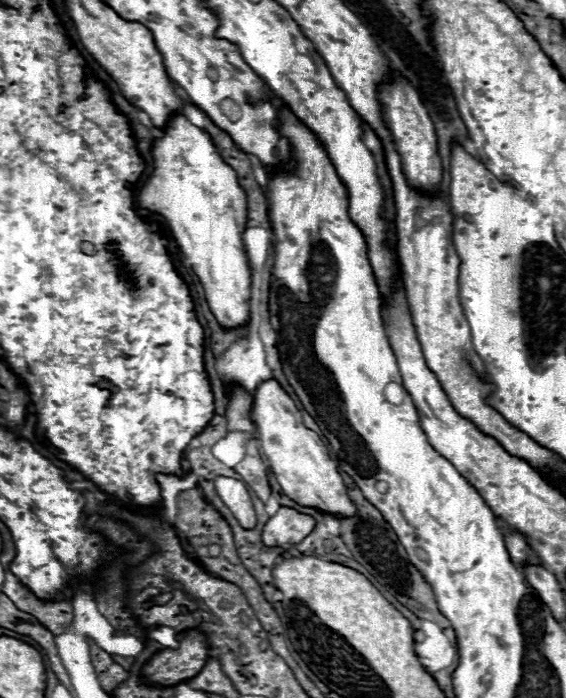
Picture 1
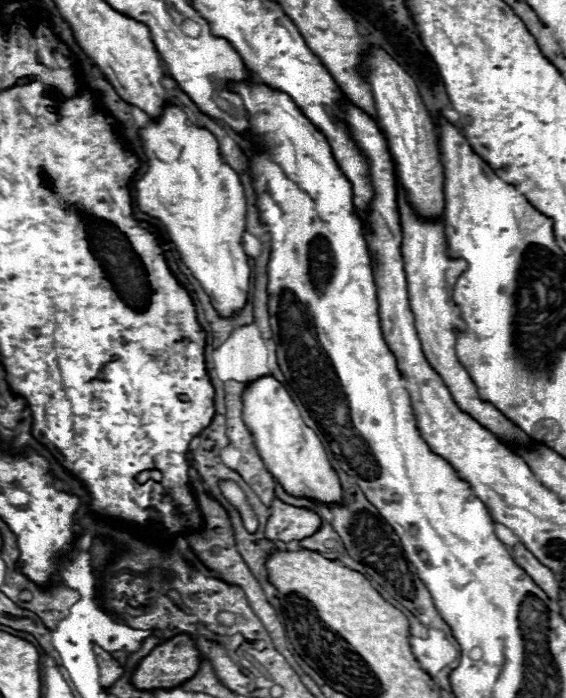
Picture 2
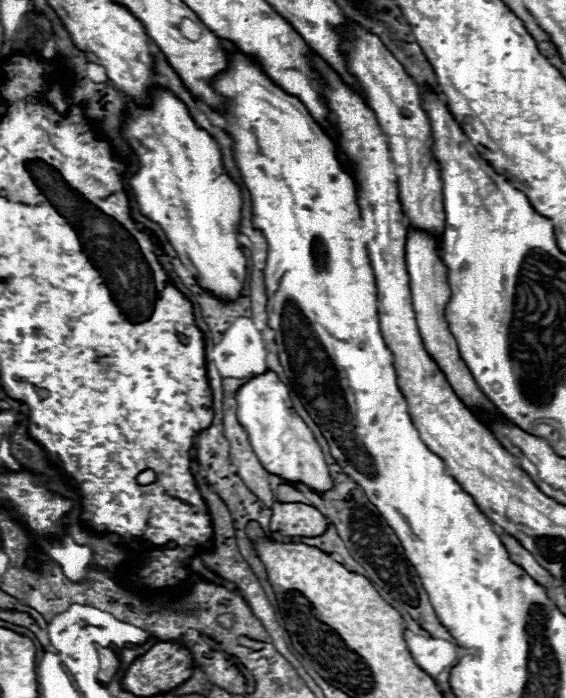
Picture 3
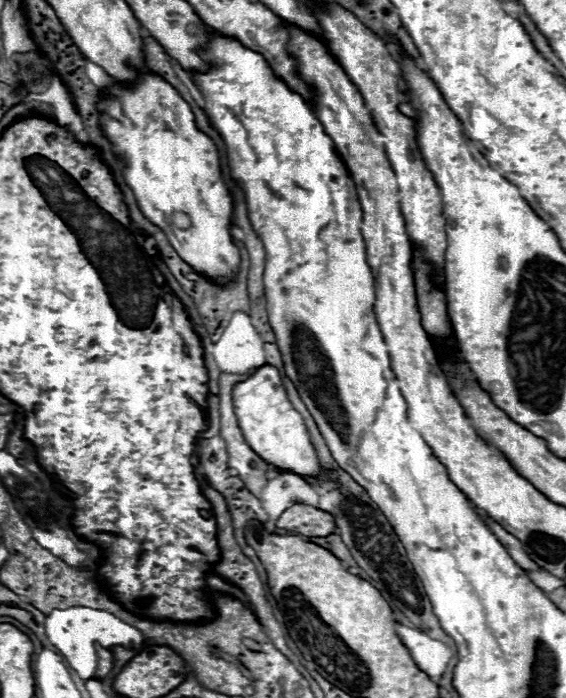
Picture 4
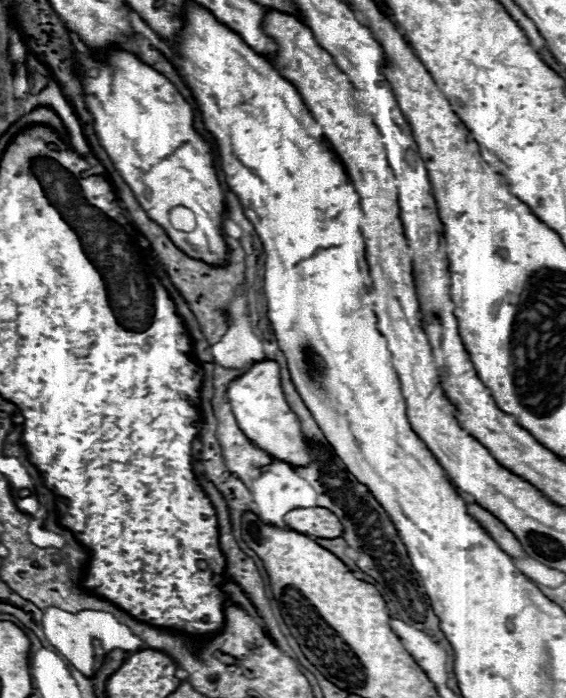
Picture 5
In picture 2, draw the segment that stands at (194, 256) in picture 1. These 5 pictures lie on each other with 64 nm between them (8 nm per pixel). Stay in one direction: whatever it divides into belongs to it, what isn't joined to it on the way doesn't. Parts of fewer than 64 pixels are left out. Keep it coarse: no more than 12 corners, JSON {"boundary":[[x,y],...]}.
{"boundary":[[174,104],[142,128],[138,208],[222,318],[248,302],[246,196]]}

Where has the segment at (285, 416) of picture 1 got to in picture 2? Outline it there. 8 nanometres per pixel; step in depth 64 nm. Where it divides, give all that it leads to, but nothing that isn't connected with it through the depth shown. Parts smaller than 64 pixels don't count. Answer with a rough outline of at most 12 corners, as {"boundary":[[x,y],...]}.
{"boundary":[[274,376],[244,392],[268,472],[296,498],[342,504],[326,448]]}

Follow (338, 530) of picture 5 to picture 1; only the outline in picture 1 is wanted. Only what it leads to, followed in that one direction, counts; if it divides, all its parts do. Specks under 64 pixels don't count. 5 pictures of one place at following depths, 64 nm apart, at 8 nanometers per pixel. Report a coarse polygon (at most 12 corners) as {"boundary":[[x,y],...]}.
{"boundary":[[280,506],[262,530],[268,548],[296,544],[316,522]]}

